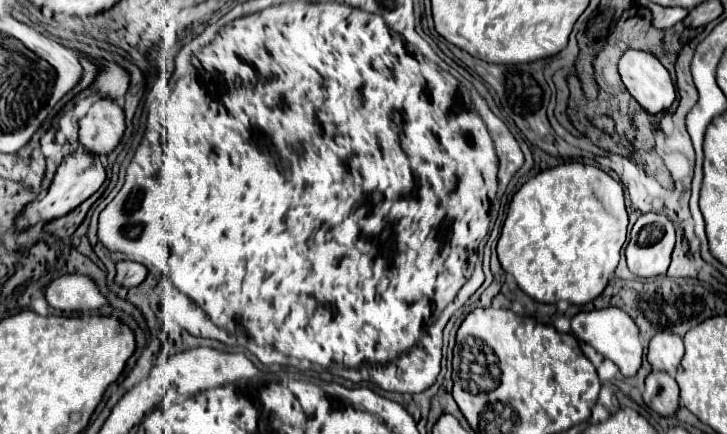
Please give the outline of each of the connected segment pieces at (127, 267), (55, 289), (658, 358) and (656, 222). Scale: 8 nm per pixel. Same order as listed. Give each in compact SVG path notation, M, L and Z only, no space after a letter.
M119 261L115 283L121 287L137 287L147 277L147 267L135 261Z
M65 275L55 279L45 289L47 303L57 311L97 311L105 305L105 297L99 293L95 283L85 275Z
M661 331L651 339L647 361L651 363L653 371L665 371L669 375L675 375L681 359L683 359L683 339L679 335Z
M657 213L641 215L631 229L631 241L625 249L631 273L643 279L665 275L673 245L675 229L667 217Z

